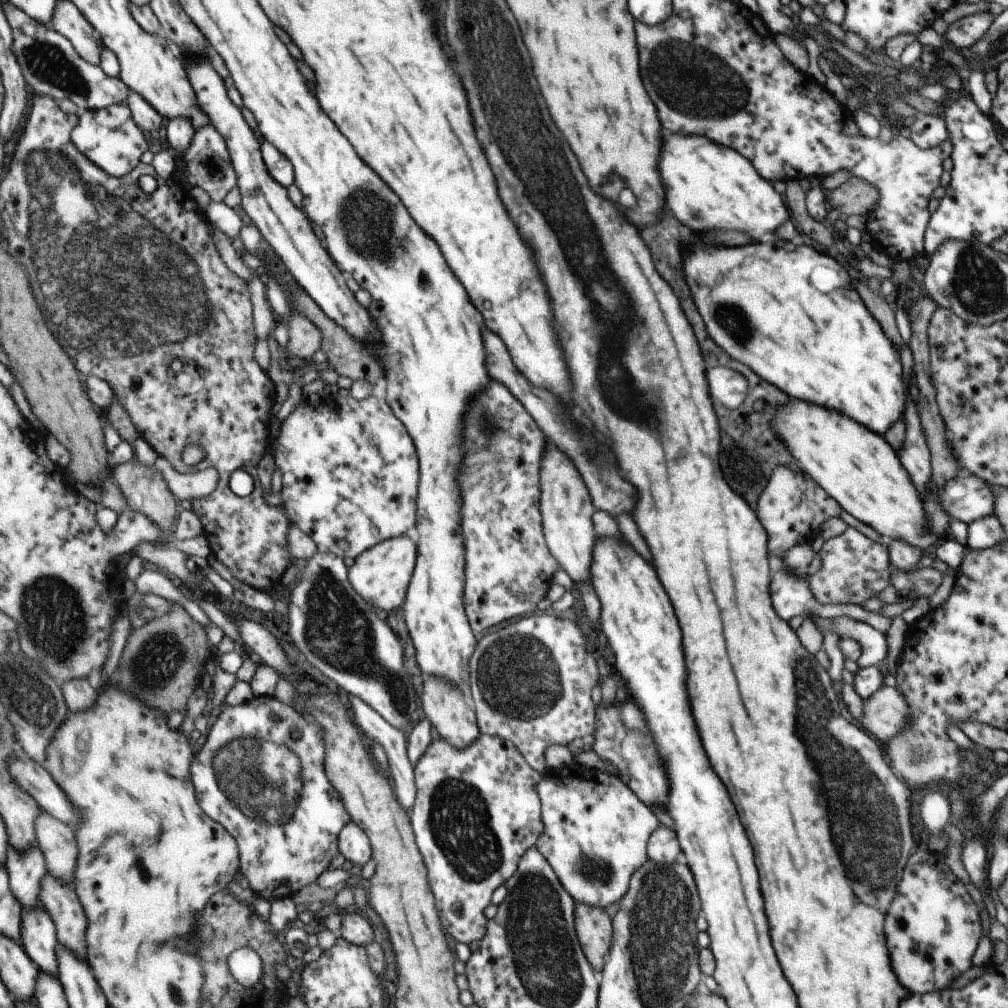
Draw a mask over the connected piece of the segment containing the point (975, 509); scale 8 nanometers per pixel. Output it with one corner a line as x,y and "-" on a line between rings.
959,472
935,492
947,520
957,520
967,525
977,518
993,515
996,499
988,483
975,474

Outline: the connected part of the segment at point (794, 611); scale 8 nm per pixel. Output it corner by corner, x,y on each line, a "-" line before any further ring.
777,567
777,578
773,578
773,606
777,606
777,614
781,614
781,618
785,618
785,620
789,620
793,616
801,616
803,619
807,616
819,616
819,618
826,619
837,619
846,616
851,618
851,620
868,624
880,633
885,633
887,628
889,628
889,624
891,624
890,618
873,611
867,611
856,604
819,604
815,600
815,596
811,594
811,590
809,590
808,580
799,578
799,576
791,574
789,570
785,570
782,567

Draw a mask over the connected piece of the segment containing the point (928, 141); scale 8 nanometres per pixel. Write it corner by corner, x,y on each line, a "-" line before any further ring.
920,113
918,118
910,119
904,128
905,135
912,139
921,150
935,148
948,138
942,117
924,115

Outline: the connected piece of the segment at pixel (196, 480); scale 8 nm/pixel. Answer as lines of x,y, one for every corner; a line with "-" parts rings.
159,455
156,460
156,467
161,474
164,474
165,480
169,483
169,488
173,494
181,500
197,500
209,496
219,484
219,472
211,466
204,471
195,474
177,472
171,465
171,462
165,460

